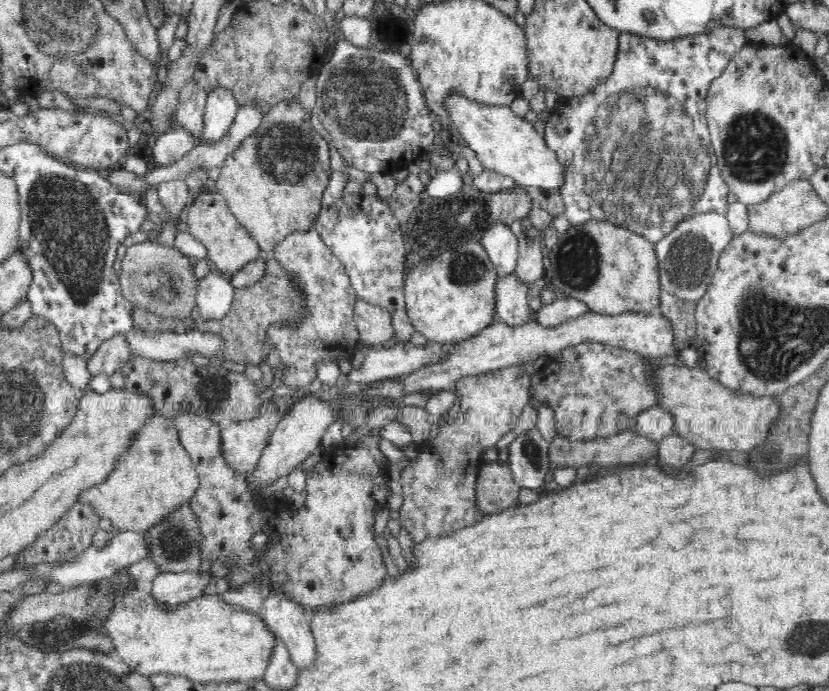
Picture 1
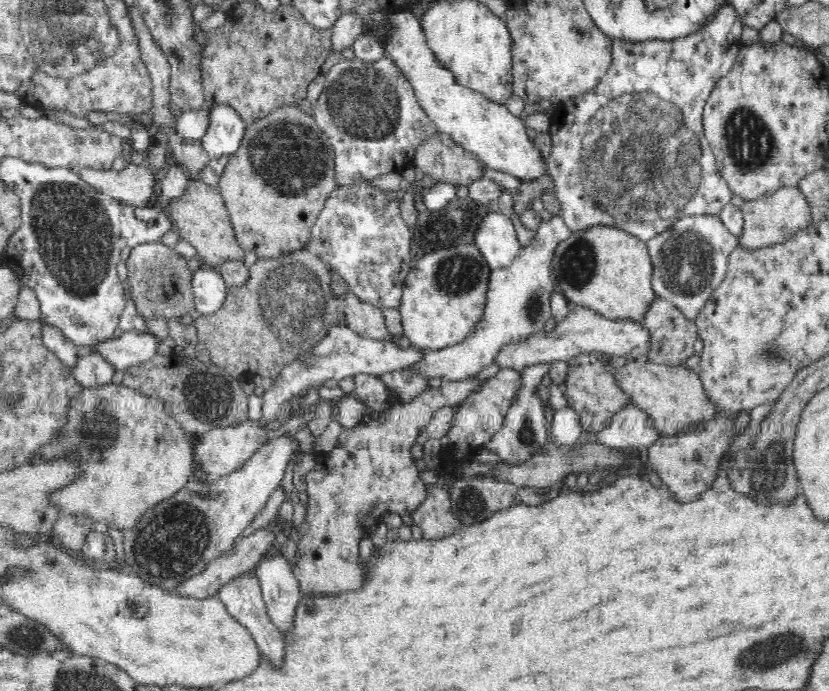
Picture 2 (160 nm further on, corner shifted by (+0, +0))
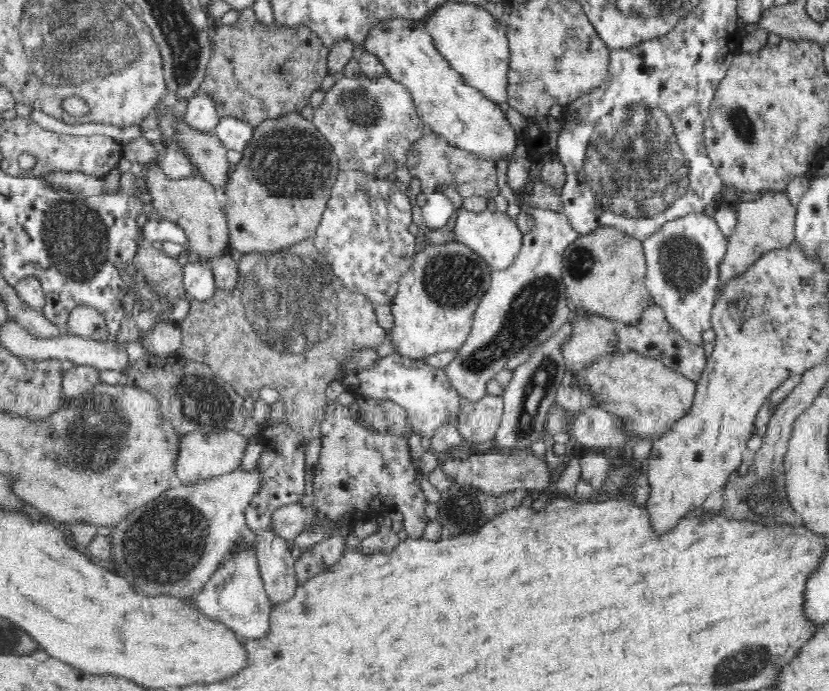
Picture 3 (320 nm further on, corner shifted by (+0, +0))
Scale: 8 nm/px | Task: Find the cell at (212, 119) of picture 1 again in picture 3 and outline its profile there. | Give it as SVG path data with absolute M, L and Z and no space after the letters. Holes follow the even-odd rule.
M224 115L219 117L218 124L212 133L225 146L227 151L243 152L245 144L250 140L253 127L242 119Z

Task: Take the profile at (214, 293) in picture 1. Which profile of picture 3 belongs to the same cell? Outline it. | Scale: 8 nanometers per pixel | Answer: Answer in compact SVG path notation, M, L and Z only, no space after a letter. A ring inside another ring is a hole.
M190 259L183 267L183 286L192 300L208 302L218 289L210 265L200 259Z

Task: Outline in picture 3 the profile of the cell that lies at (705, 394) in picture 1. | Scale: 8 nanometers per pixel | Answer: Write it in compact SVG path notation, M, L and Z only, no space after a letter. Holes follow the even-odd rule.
M630 350L598 357L592 361L590 366L586 365L575 371L575 377L578 380L578 385L590 386L592 395L598 401L605 402L600 404L601 408L606 408L618 415L618 417L624 417L624 427L628 429L628 433L632 433L632 435L642 440L651 441L664 437L680 418L684 418L690 412L696 397L697 380L692 380L686 375L668 368L658 360L642 356Z

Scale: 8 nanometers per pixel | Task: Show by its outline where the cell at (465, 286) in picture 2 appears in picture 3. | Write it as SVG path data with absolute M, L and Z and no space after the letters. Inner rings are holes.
M459 242L444 246L428 246L418 249L412 266L399 280L398 292L392 298L394 328L387 333L397 354L411 359L421 359L439 352L458 350L466 340L474 322L476 309L491 279L490 265L472 248Z

